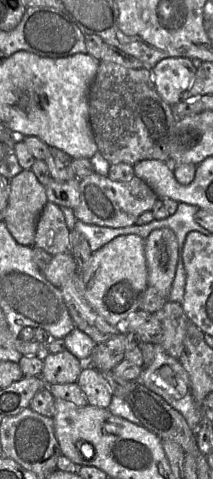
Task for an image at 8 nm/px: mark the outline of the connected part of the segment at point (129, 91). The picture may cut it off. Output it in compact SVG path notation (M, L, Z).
M99 61L96 76L89 88L88 105L95 143L109 164L127 163L133 166L142 160L169 161L168 137L175 126L174 110L157 93L150 70L129 69L112 62Z

